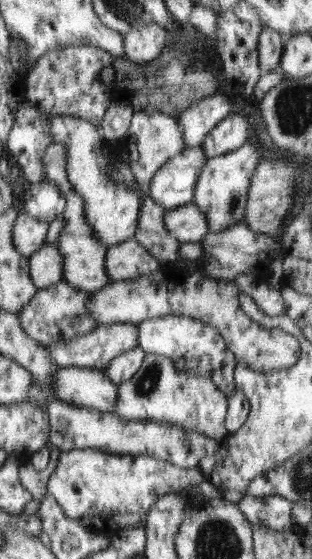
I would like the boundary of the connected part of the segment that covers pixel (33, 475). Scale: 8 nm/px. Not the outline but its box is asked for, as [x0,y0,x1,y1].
[16,463,52,518]

